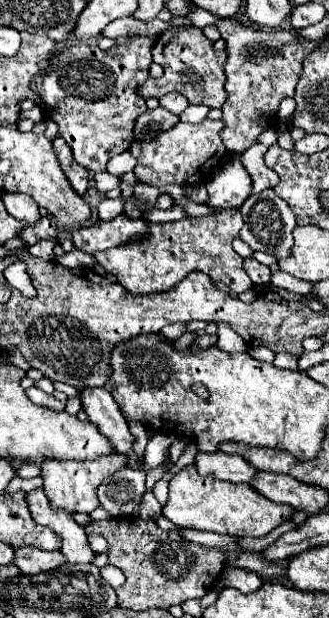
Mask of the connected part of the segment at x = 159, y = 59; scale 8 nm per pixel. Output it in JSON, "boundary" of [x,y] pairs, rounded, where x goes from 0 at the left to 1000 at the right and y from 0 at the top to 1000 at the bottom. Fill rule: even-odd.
{"boundary":[[[520,44],[502,53],[489,53],[465,73],[465,99],[483,102],[502,118],[489,128],[447,128],[441,138],[422,141],[422,150],[435,157],[495,157],[502,150],[550,150],[568,157],[574,170],[629,170],[629,173],[672,173],[690,160],[684,150],[684,118],[678,102],[690,95],[684,83],[660,86],[647,79],[647,70],[617,57],[605,44]]]}

